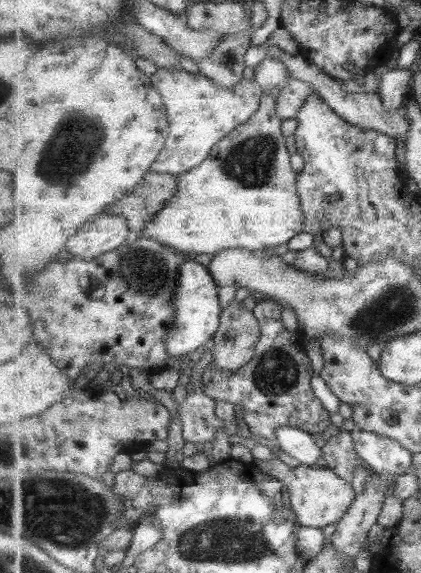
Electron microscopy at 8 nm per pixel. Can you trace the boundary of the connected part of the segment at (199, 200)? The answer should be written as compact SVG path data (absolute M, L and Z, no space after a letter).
M264 90L262 107L258 110L258 113L254 114L254 117L252 117L248 123L236 129L236 131L229 137L226 137L225 140L222 140L221 143L213 149L210 157L208 157L200 167L178 176L178 180L180 180L178 193L176 193L173 199L168 201L166 208L162 212L157 213L153 221L150 221L148 227L146 227L146 231L144 231L146 237L152 237L152 239L156 239L156 241L160 241L160 243L164 243L164 245L170 245L171 248L178 247L178 249L182 249L184 253L190 253L188 256L192 257L196 254L202 255L202 253L216 256L220 252L236 248L248 248L252 251L260 252L268 249L268 247L275 248L278 247L278 245L286 246L294 237L298 237L298 235L306 232L306 212L302 206L300 189L298 189L300 173L296 173L296 169L292 167L292 153L290 153L290 149L288 149L286 135L282 133L282 122L284 120L278 113L278 100L272 92L266 92L266 90Z

